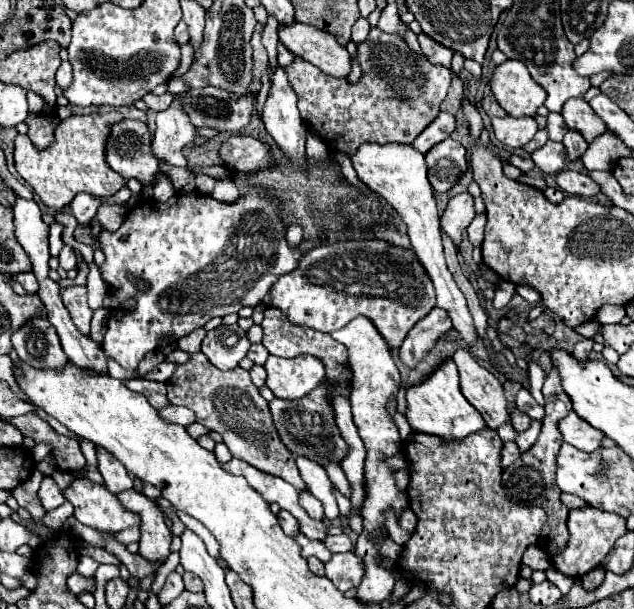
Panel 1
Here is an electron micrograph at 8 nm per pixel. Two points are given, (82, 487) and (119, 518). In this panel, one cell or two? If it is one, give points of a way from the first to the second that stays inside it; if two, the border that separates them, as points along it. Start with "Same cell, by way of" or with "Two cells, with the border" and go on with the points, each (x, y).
Same cell, by way of (95, 495), (118, 516)

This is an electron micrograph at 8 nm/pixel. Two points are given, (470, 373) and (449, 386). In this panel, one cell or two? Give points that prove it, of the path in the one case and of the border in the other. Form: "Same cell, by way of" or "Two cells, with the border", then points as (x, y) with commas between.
Two cells, with the border (452, 357), (458, 368), (461, 392), (485, 419), (486, 427)

